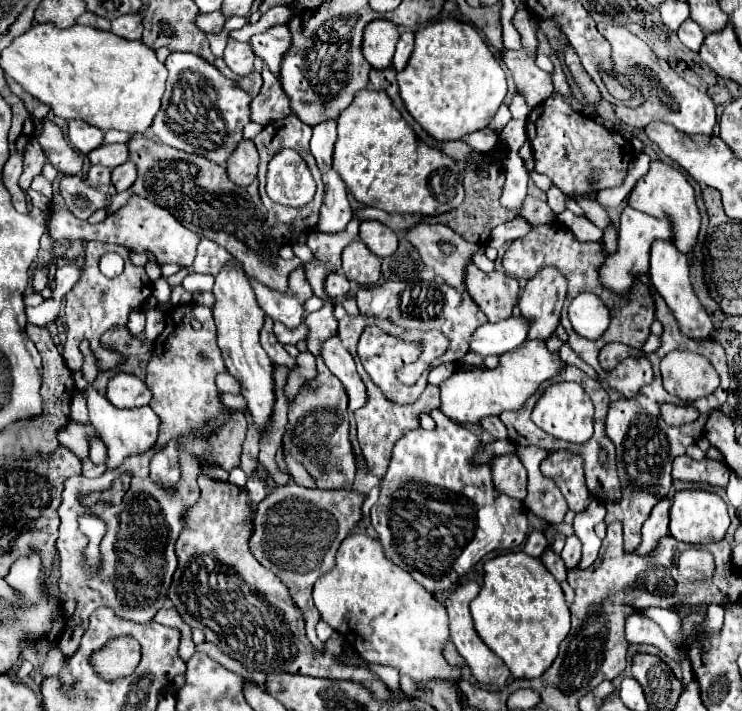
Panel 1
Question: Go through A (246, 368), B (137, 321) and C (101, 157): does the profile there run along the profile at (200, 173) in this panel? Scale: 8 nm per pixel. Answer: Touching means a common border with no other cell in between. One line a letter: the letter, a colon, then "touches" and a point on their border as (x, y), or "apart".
A: touches (241, 266)
B: apart
C: touches (128, 151)

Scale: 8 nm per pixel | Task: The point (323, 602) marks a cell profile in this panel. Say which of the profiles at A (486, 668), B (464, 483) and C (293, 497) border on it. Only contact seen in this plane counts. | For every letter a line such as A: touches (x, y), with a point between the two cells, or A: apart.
A: touches (448, 622)
B: touches (404, 569)
C: touches (323, 575)

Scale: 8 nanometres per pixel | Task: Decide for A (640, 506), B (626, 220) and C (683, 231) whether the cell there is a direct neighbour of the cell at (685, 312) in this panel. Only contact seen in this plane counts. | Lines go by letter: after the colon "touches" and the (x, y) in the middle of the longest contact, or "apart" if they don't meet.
A: touches (675, 321)
B: touches (650, 252)
C: touches (681, 251)

